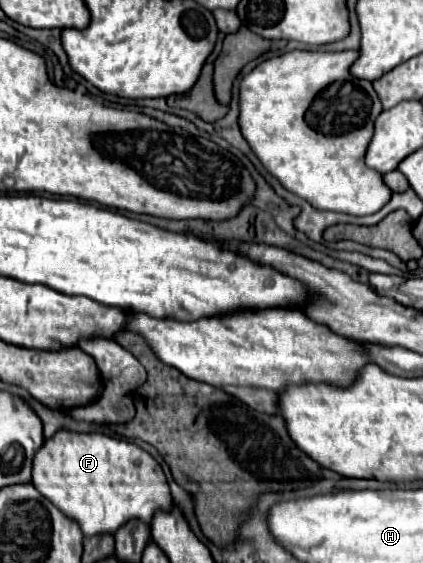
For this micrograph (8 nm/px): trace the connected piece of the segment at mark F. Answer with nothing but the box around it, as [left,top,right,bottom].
[32,428,172,536]

